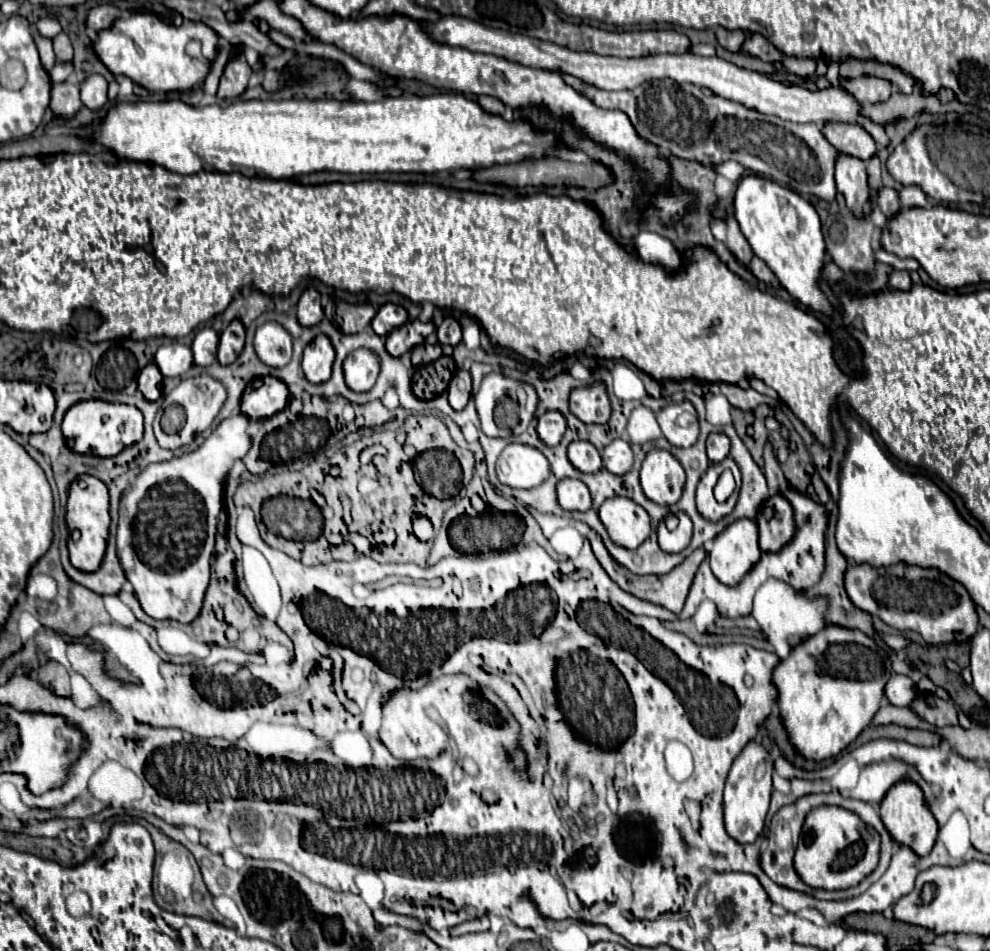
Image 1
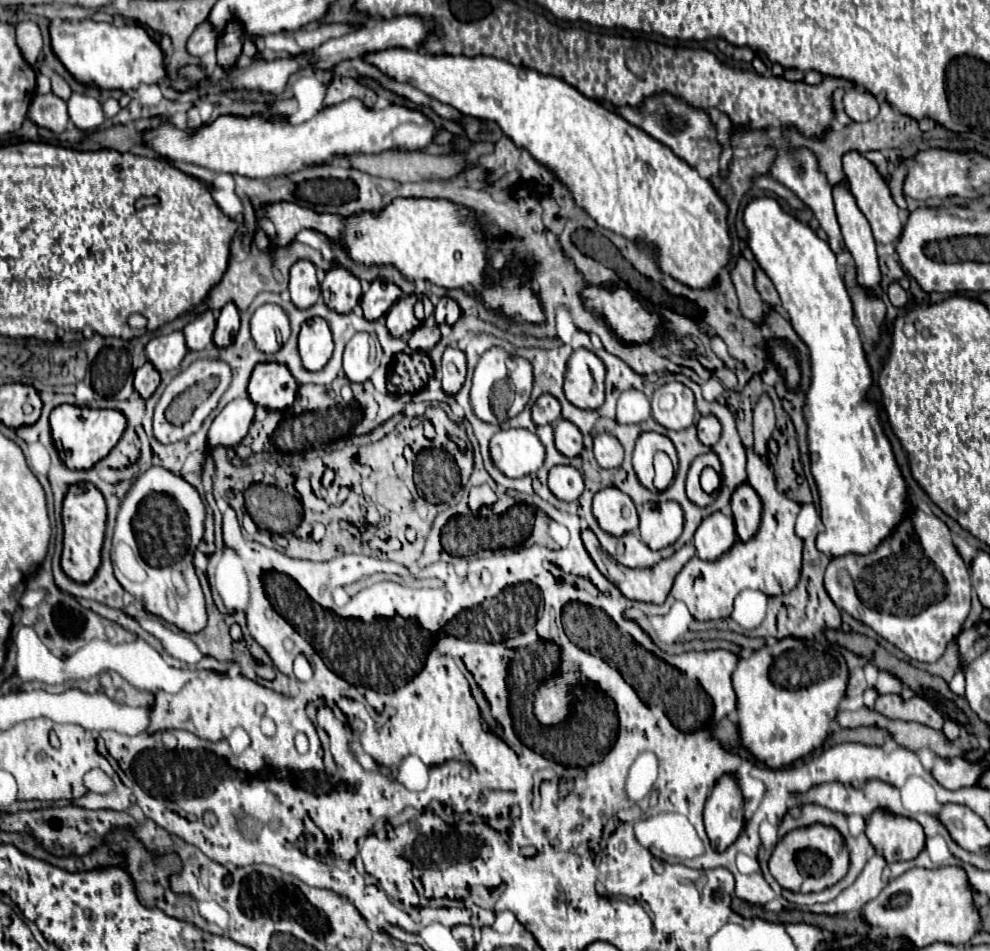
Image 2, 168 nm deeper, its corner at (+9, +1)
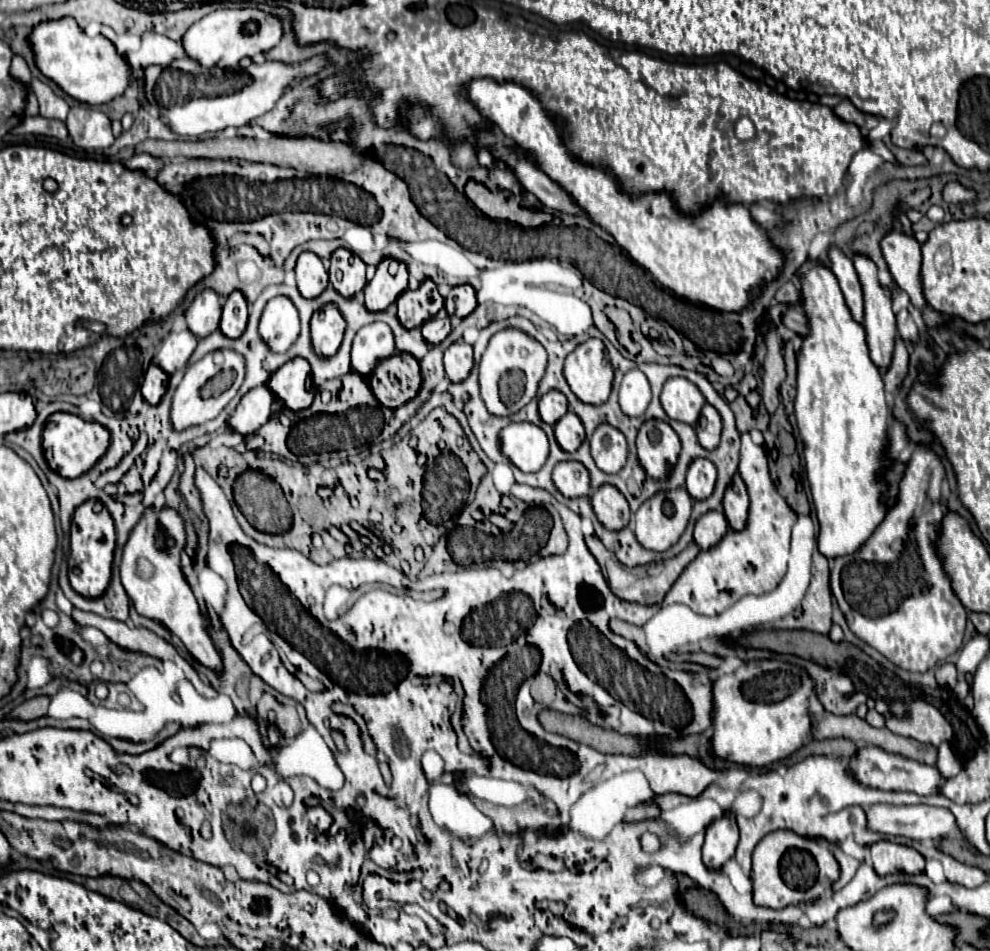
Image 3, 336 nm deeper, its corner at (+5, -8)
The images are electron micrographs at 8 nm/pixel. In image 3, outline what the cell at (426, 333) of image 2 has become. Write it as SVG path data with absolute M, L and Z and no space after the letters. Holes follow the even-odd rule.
M448 315L444 319L434 317L428 323L424 323L420 329L422 329L422 337L428 345L438 345L450 335L450 317Z

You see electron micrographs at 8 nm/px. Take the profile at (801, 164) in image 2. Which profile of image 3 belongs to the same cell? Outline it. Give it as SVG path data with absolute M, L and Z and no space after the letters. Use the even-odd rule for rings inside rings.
M830 245L828 259L830 259L830 267L832 267L834 275L838 277L840 289L844 293L844 299L846 299L846 305L850 307L852 317L858 323L862 323L862 317L864 317L862 287L860 287L860 281L858 281L858 275L854 271L854 265L852 265L850 257L838 245Z

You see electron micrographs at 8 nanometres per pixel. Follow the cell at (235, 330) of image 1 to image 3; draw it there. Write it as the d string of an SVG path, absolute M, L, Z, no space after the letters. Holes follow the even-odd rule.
M234 291L228 295L224 309L222 309L222 321L220 321L220 331L222 335L230 339L238 339L248 321L248 309L246 309L246 299L242 297L240 291Z

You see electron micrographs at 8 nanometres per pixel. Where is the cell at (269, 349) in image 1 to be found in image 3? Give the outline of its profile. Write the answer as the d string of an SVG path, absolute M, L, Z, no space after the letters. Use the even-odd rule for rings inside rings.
M274 297L262 313L258 331L270 351L284 353L300 333L300 321L294 303L288 297Z

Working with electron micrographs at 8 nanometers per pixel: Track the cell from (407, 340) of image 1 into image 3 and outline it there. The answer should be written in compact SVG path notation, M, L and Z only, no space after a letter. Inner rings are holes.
M424 281L416 291L404 291L398 297L398 321L404 329L420 327L430 317L436 317L444 299L432 281Z

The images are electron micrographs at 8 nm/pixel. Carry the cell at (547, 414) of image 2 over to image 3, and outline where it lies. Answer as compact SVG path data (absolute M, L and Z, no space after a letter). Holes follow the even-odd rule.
M550 391L544 397L540 397L538 411L540 411L540 417L542 417L544 423L556 425L558 419L566 415L568 401L566 401L566 397L560 391Z

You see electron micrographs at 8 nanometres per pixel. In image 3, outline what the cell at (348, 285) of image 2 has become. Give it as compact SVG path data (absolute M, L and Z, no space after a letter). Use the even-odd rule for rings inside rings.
M336 249L330 257L330 283L342 297L354 297L366 287L366 265L364 261L346 251L346 249Z

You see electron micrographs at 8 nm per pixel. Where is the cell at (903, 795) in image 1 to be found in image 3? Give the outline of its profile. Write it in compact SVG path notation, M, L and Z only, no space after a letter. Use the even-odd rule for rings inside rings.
M876 841L870 845L870 853L878 875L890 875L898 871L916 875L924 871L924 857L914 847L892 841Z

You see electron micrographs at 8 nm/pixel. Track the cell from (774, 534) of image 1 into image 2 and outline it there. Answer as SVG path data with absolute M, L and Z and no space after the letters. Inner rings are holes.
M742 482L732 492L730 506L732 506L732 518L734 518L734 528L738 538L750 540L750 536L754 536L754 532L758 530L760 516L762 516L762 502L758 494L752 490L752 486Z

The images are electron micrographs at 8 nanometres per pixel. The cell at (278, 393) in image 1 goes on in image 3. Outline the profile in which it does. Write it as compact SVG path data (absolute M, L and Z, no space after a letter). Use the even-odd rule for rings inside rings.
M300 357L288 361L278 371L274 371L266 385L290 411L302 411L310 407L314 399L310 365L306 359Z

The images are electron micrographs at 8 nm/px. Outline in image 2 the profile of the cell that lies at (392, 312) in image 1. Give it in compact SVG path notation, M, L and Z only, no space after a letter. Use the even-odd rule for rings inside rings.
M376 278L370 284L370 288L362 294L360 306L368 320L376 320L378 316L386 314L390 310L390 306L394 302L398 302L400 296L402 296L402 290L396 284L388 284L388 282L382 282L380 278Z

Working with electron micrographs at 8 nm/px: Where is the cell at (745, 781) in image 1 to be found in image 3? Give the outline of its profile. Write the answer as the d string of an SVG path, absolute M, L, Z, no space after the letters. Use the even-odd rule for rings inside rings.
M722 815L710 829L706 829L706 841L702 847L702 859L708 869L720 869L738 847L738 823L730 815Z

